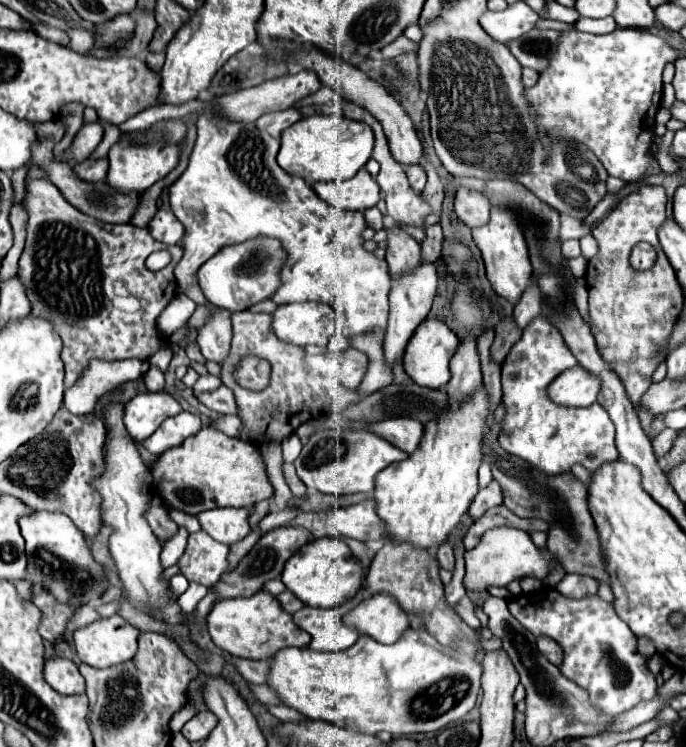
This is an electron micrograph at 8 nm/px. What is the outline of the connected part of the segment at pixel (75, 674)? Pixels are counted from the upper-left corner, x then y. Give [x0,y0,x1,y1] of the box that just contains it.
[44,655,84,695]

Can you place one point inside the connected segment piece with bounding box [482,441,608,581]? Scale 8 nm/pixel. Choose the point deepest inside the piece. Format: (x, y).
(560, 500)

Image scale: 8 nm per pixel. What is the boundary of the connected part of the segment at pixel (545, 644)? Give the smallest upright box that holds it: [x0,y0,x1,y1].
[538,637,562,665]

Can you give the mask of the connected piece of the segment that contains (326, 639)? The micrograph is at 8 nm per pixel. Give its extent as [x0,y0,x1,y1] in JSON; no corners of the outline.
[292,607,360,651]

